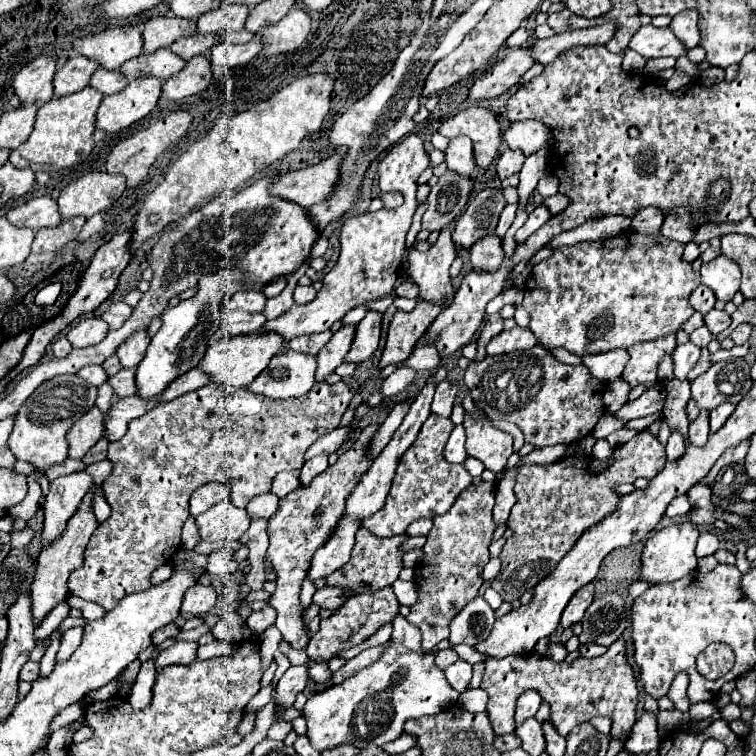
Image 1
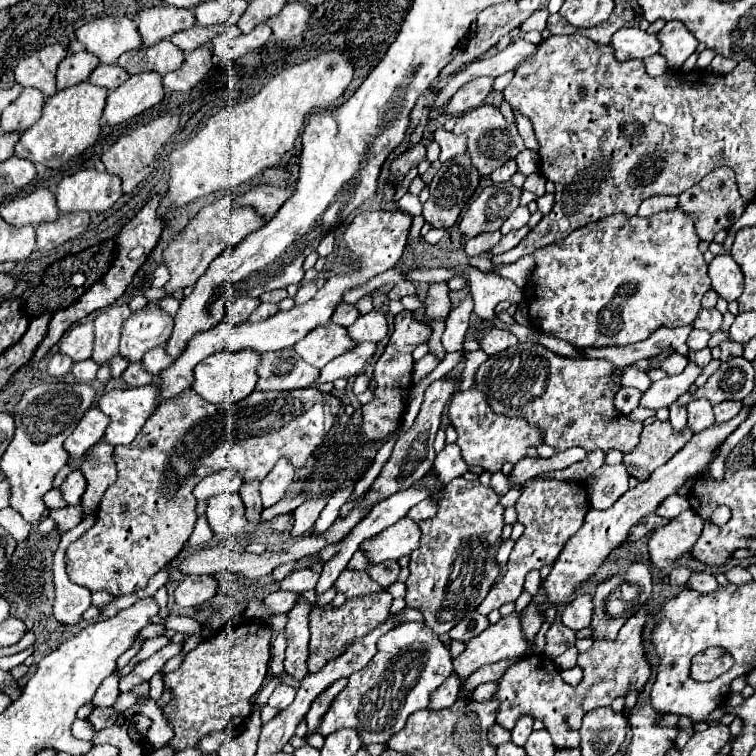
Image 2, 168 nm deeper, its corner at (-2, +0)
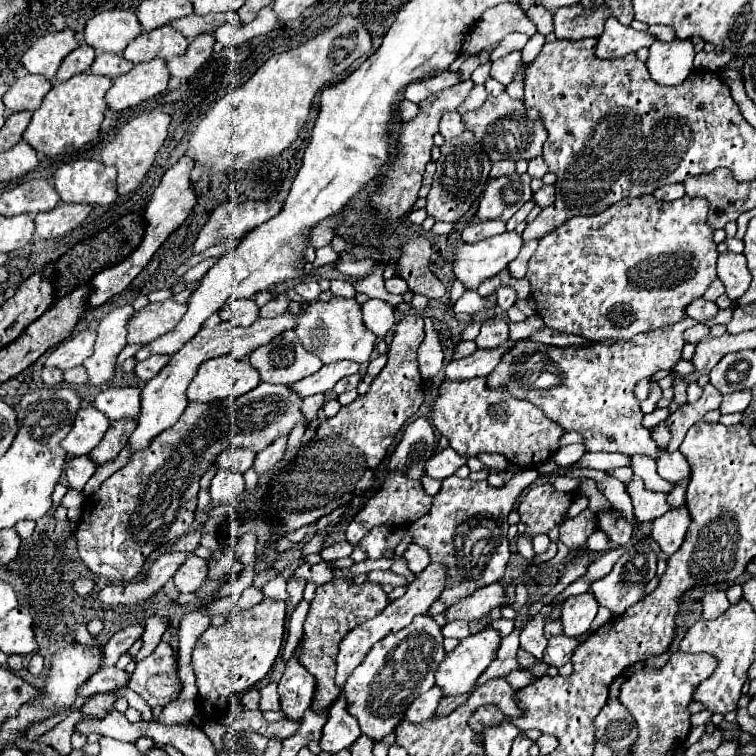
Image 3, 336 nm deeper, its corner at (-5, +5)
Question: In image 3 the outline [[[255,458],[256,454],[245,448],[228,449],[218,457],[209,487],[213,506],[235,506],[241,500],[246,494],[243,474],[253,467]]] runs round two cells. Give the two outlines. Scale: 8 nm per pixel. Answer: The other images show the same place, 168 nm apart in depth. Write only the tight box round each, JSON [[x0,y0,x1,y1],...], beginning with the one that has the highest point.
[[215,448,256,473],[209,470,246,506]]

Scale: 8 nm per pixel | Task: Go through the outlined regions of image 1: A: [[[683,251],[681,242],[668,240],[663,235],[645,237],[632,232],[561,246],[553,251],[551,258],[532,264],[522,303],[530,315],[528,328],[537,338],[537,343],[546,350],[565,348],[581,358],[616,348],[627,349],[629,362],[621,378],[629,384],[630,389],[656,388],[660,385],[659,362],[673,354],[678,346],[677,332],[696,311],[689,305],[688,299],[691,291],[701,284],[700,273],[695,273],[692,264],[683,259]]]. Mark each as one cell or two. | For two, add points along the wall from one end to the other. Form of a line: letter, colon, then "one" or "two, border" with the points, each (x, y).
A: two, border (675, 335), (670, 334), (655, 340), (637, 342), (627, 349)

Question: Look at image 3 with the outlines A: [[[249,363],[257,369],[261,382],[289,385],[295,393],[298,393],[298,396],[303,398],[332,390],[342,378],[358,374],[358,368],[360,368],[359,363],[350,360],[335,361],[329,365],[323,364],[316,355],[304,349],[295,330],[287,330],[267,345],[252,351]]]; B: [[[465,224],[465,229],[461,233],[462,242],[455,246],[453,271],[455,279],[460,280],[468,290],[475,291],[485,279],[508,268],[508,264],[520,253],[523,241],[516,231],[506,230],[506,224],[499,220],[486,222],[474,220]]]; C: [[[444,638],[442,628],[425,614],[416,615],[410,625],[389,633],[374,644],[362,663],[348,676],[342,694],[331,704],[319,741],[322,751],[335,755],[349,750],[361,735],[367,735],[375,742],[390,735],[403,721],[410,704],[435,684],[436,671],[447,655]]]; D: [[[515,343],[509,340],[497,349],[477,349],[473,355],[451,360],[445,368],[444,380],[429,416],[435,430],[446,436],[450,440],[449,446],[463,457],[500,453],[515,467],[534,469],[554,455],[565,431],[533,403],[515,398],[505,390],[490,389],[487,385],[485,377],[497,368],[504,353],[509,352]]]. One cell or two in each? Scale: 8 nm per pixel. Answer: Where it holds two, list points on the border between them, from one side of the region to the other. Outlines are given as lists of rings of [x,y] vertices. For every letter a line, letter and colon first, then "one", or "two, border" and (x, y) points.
A: two, border (323, 364), (316, 372), (297, 380), (291, 386)
B: two, border (506, 231), (477, 242), (462, 242)
C: two, border (342, 692), (346, 710), (355, 718), (363, 734)
D: two, border (484, 377), (474, 376), (459, 380), (444, 380)

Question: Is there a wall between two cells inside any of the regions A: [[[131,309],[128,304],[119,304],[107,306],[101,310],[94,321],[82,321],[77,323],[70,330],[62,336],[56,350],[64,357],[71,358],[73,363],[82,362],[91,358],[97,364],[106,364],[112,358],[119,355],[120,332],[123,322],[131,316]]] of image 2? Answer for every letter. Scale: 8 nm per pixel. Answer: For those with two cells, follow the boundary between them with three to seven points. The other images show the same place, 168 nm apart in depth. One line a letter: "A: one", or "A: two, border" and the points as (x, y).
A: two, border (92, 321), (93, 344), (91, 357)

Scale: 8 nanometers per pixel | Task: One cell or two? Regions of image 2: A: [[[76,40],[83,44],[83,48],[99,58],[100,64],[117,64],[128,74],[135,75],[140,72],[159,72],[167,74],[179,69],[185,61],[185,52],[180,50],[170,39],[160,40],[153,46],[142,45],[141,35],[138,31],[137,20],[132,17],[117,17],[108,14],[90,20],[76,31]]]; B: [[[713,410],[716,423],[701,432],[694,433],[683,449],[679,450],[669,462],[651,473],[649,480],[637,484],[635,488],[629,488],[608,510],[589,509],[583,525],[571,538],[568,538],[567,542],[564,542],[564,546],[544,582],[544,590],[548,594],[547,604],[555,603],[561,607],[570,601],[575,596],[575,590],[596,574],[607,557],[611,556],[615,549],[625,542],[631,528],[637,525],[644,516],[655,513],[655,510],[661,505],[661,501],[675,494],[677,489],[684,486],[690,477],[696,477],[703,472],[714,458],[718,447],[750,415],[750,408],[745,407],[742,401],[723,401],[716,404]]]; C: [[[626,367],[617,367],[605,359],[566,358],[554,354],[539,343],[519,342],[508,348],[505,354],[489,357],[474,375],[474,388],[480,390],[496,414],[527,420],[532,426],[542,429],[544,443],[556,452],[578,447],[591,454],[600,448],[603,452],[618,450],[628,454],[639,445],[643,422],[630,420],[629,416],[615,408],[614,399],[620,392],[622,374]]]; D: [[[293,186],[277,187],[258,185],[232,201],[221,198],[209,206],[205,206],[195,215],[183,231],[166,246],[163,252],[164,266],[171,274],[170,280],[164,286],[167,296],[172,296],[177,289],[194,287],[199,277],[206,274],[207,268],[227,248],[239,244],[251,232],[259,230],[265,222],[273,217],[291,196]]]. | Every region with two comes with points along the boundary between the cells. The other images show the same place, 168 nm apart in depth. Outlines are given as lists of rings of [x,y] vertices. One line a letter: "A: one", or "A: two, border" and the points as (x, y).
A: two, border (142, 45), (135, 49), (128, 49), (116, 60), (116, 63)
B: two, border (744, 407), (733, 417), (716, 423)
C: one
D: two, border (232, 201), (233, 204), (238, 206), (249, 206), (266, 220)

